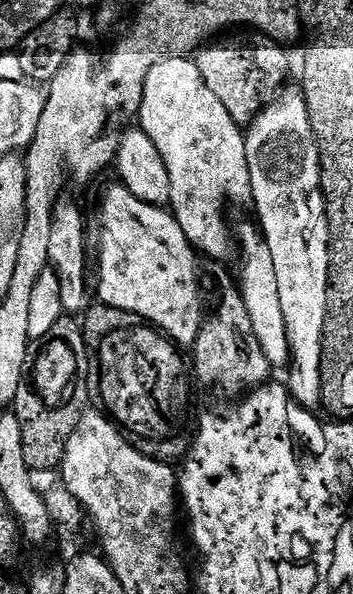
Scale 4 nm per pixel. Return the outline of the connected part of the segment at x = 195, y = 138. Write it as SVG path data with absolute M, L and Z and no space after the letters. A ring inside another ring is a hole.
M177 56L171 60L160 62L148 70L148 78L144 82L142 108L138 111L142 131L152 138L156 150L160 150L160 158L164 158L164 166L168 166L168 182L170 183L169 211L176 218L180 230L193 244L199 253L207 252L214 260L222 260L232 248L232 232L226 229L226 220L222 217L222 207L226 200L236 203L247 203L250 200L250 171L246 154L246 138L243 129L224 110L224 106L204 86L204 78L200 78L200 70L193 59Z

